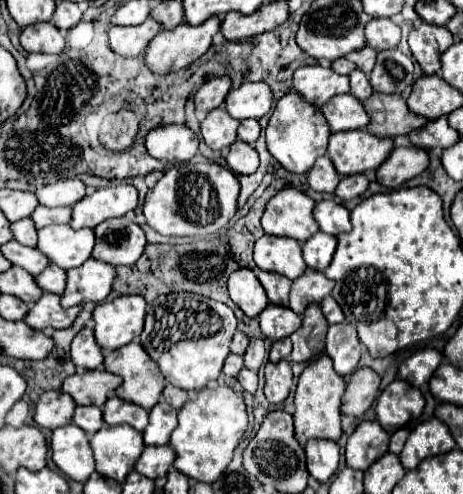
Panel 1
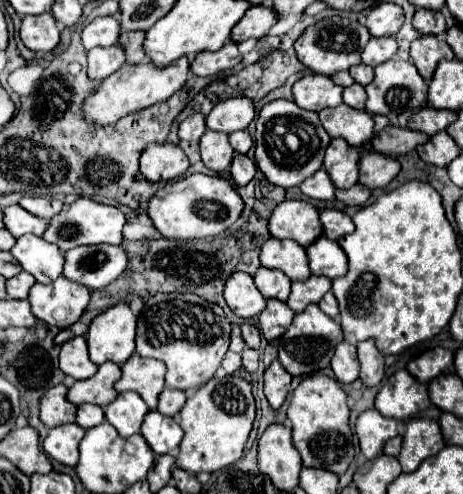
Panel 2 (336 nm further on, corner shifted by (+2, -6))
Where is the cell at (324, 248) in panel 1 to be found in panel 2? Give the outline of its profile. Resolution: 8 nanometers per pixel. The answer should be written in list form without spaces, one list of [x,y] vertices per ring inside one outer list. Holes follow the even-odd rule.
[[[320,236],[314,244],[306,248],[310,270],[316,276],[326,276],[330,280],[340,278],[348,272],[348,258],[336,240]]]

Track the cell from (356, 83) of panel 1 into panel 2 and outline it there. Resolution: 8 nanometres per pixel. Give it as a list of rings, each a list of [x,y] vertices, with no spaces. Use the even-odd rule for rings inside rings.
[[[352,84],[348,88],[344,88],[344,104],[348,104],[350,108],[356,110],[364,110],[366,106],[366,90],[362,84]]]

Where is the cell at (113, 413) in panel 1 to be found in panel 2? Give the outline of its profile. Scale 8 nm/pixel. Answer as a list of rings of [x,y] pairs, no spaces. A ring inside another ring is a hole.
[[[136,392],[118,394],[114,402],[110,402],[104,410],[106,420],[118,430],[120,436],[128,438],[140,432],[140,424],[148,412],[148,406]]]

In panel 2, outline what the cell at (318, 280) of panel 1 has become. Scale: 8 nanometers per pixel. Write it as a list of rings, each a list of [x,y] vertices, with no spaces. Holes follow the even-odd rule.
[[[310,276],[304,282],[292,282],[292,292],[288,298],[288,306],[294,312],[302,312],[308,304],[318,304],[318,300],[330,290],[332,282],[324,276]]]

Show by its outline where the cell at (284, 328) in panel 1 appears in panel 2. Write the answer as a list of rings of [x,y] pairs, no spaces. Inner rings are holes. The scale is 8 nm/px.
[[[268,300],[264,312],[258,316],[258,326],[260,326],[260,332],[264,334],[264,338],[268,342],[272,342],[288,330],[292,320],[294,320],[294,312],[288,308],[286,302]]]

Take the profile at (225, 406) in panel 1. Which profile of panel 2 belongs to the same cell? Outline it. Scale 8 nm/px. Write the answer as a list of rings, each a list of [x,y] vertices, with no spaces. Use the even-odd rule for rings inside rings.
[[[236,374],[208,380],[186,400],[184,408],[180,410],[180,426],[184,430],[184,438],[178,446],[176,466],[190,474],[198,474],[216,472],[236,462],[242,456],[244,444],[252,430],[254,412],[256,404],[248,380]]]

